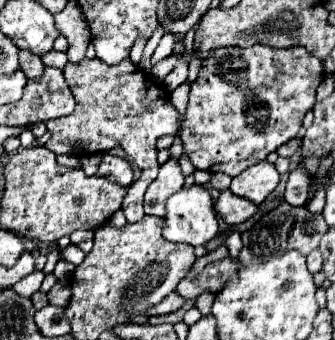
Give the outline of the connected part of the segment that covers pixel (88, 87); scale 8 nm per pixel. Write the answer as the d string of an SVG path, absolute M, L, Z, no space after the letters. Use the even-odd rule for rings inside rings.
M100 58L82 60L80 64L70 64L64 70L64 78L76 98L76 108L66 118L48 120L50 140L44 144L54 154L72 156L92 156L106 152L108 148L120 146L130 162L140 168L142 176L128 187L122 203L122 210L128 222L140 222L144 218L144 192L152 180L158 176L156 160L156 140L164 134L178 132L178 112L170 104L162 84L150 80L146 72L134 66L130 60L108 66Z

